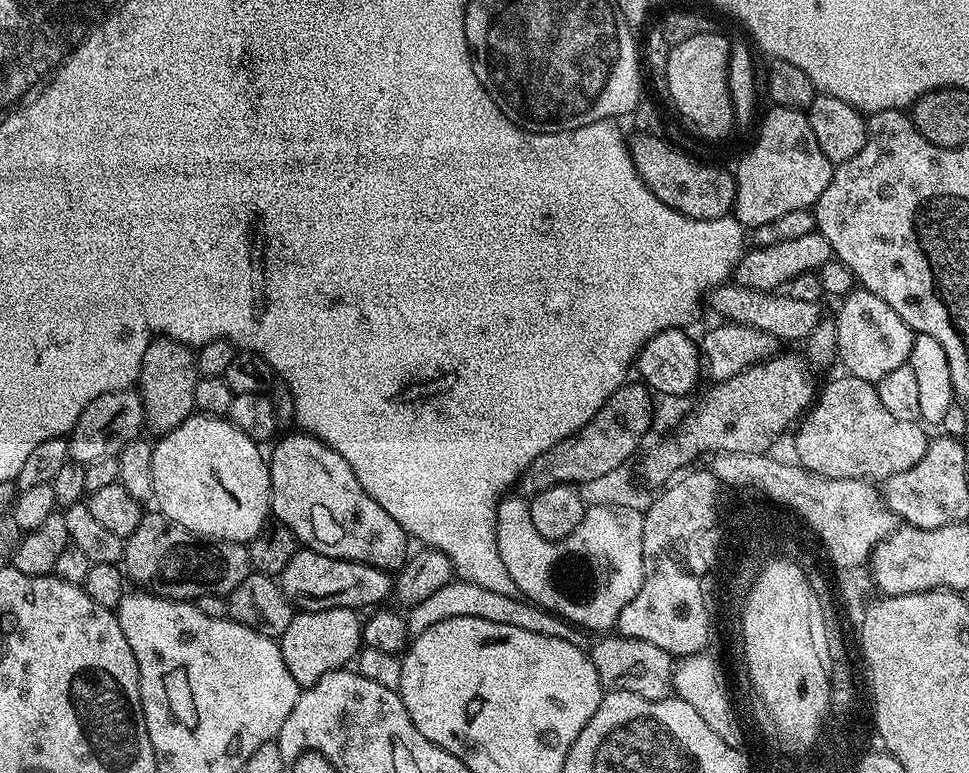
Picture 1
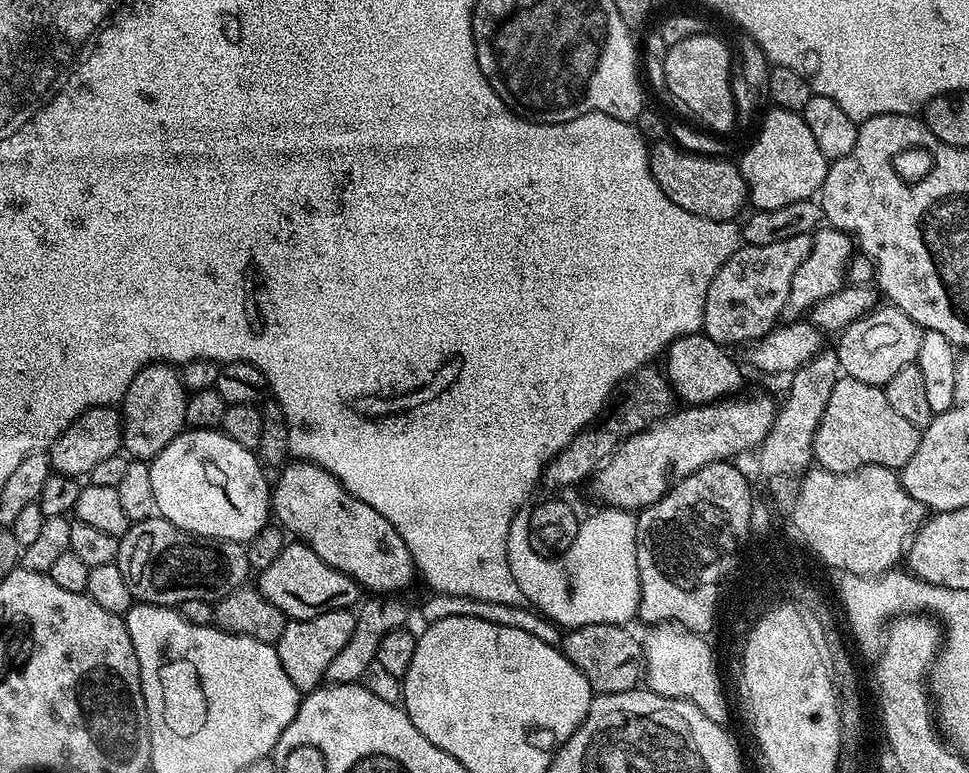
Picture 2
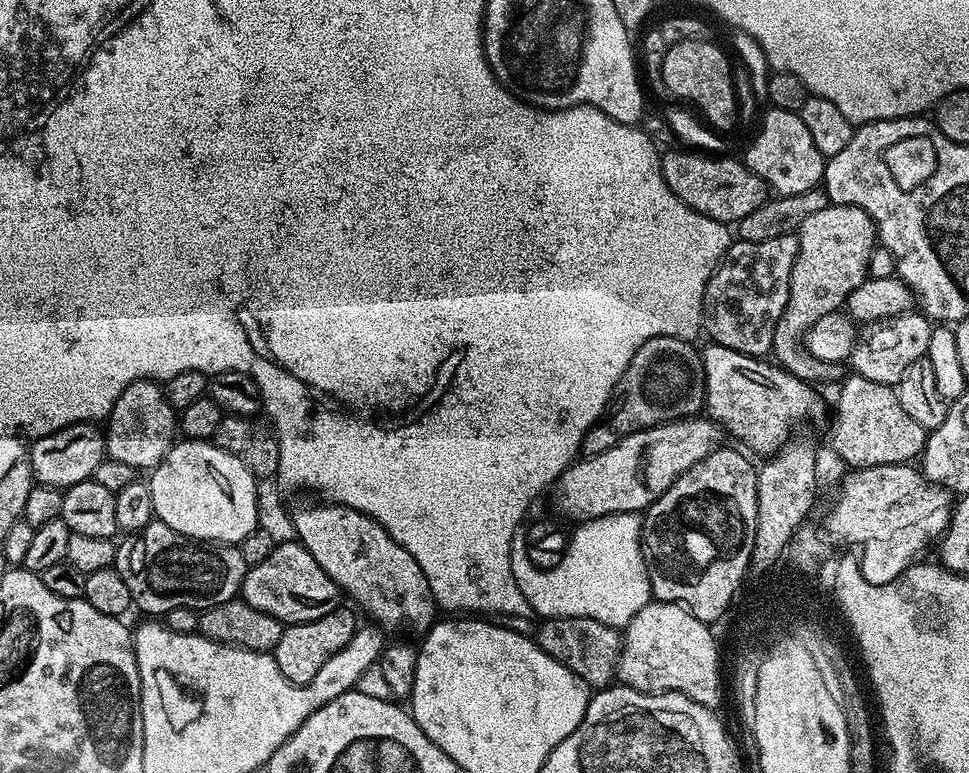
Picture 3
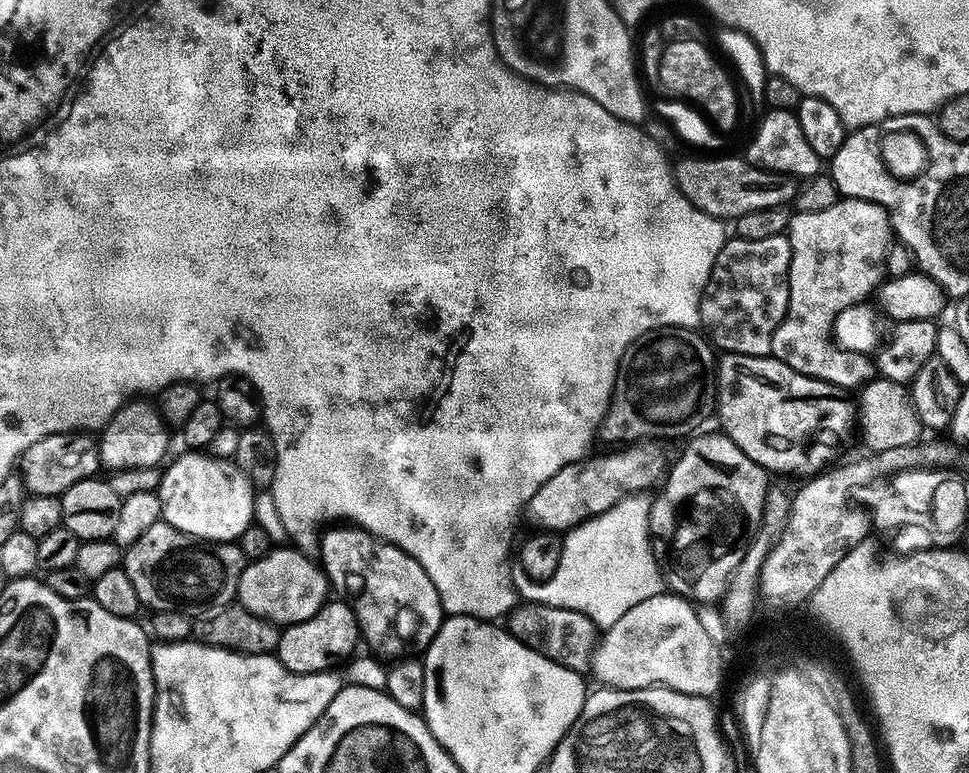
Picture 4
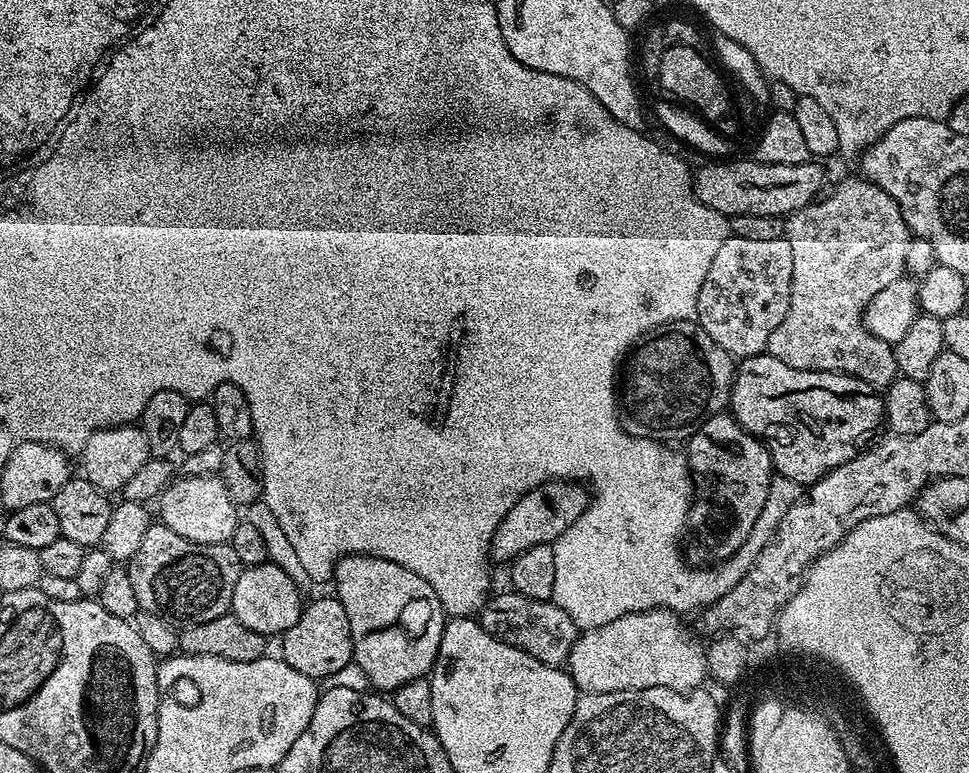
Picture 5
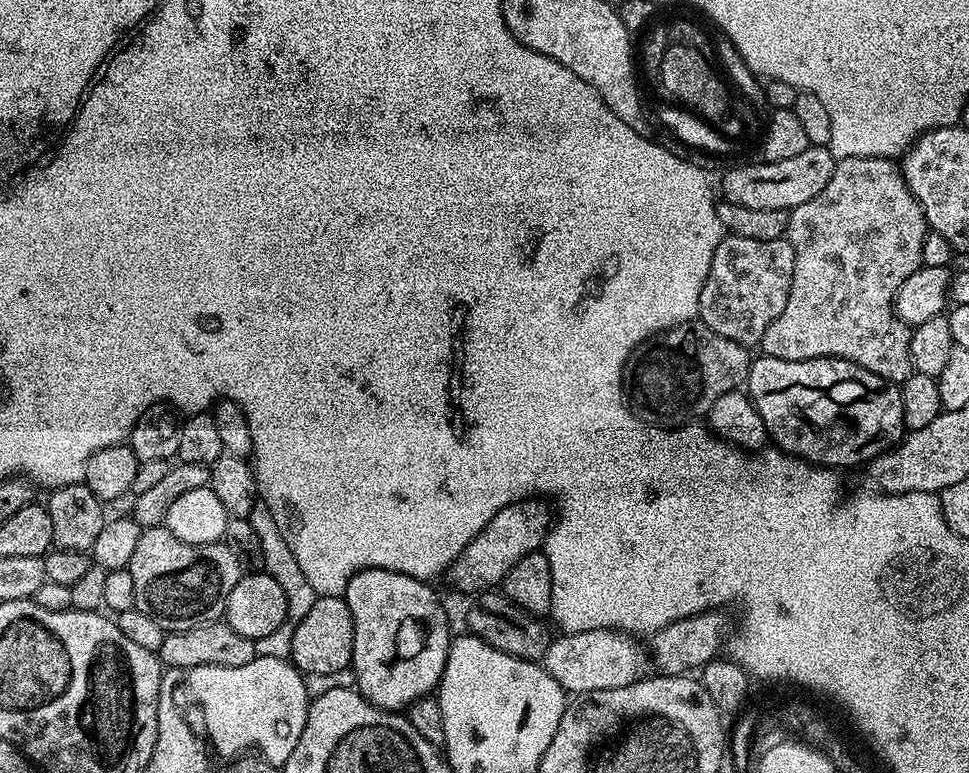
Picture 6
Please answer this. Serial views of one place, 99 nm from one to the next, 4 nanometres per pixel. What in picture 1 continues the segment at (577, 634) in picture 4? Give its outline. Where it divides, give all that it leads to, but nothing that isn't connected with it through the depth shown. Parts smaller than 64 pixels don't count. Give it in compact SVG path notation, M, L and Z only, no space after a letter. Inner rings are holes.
M604 634L599 637L596 645L590 648L590 655L594 666L600 675L600 682L608 690L633 692L647 700L666 700L673 695L672 674L674 671L674 658L666 650L654 646L654 642L642 642L629 636L619 634Z

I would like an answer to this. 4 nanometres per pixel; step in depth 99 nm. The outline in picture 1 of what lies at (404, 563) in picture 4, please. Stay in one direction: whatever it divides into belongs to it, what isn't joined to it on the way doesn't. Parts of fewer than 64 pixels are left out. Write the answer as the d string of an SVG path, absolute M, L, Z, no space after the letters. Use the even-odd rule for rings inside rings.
M296 430L293 436L282 436L271 445L272 456L270 452L268 460L272 483L271 515L286 525L303 547L313 552L339 560L357 560L375 568L399 570L410 555L410 537L394 518L390 518L390 514L386 514L386 510L382 510L382 506L378 506L378 502L374 502L374 498L370 498L370 494L366 494L366 490L362 490L354 470L350 470L350 462L323 440L303 430Z

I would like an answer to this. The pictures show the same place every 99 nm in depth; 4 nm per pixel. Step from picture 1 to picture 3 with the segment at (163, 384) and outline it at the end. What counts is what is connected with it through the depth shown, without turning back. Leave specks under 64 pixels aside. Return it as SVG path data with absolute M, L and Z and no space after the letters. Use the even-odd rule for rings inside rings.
M135 380L122 390L106 418L106 452L111 459L138 470L161 464L178 436L178 412L168 401L167 391L157 381Z

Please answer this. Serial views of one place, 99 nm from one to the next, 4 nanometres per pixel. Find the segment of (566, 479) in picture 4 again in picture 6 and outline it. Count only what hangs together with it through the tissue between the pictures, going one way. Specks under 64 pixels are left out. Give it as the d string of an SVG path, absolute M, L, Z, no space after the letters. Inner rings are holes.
M525 498L508 504L486 522L483 530L462 550L459 558L452 563L450 575L452 580L464 592L483 594L497 586L503 585L506 574L526 554L541 551L554 524L554 516L549 505L540 498Z

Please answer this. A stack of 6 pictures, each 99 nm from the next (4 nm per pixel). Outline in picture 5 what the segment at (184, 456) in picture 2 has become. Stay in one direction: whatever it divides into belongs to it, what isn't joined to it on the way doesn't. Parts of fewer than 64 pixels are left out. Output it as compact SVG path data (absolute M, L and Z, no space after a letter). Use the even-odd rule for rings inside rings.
M184 476L173 479L158 497L159 519L170 530L199 544L222 544L231 541L238 523L237 505L233 504L224 481L216 476Z

